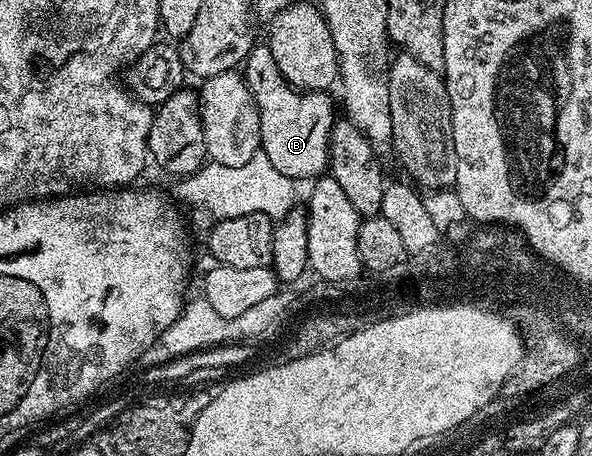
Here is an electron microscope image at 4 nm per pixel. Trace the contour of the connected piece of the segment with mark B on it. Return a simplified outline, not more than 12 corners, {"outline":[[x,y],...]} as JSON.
{"outline":[[267,43],[242,75],[260,151],[278,174],[315,181],[338,119],[327,91],[297,90]]}

